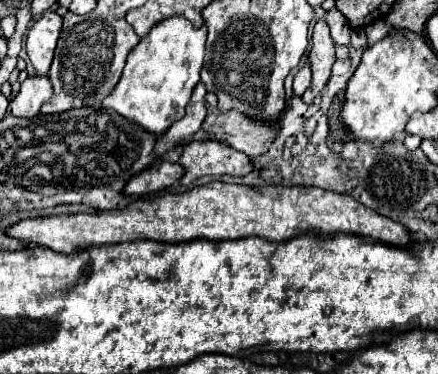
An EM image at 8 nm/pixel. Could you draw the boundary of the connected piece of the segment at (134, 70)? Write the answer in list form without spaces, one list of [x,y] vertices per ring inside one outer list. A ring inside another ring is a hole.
[[[171,17],[171,19],[165,19],[165,21],[157,23],[151,29],[151,33],[145,39],[141,39],[135,45],[135,49],[129,53],[127,65],[125,65],[123,75],[121,75],[121,81],[111,91],[111,95],[105,97],[103,107],[117,111],[121,117],[139,125],[147,133],[153,133],[155,137],[163,135],[175,121],[183,119],[185,107],[191,99],[191,93],[193,93],[195,85],[199,83],[199,71],[203,67],[203,57],[205,57],[205,41],[207,41],[205,25],[203,27],[193,27],[185,17]]]

